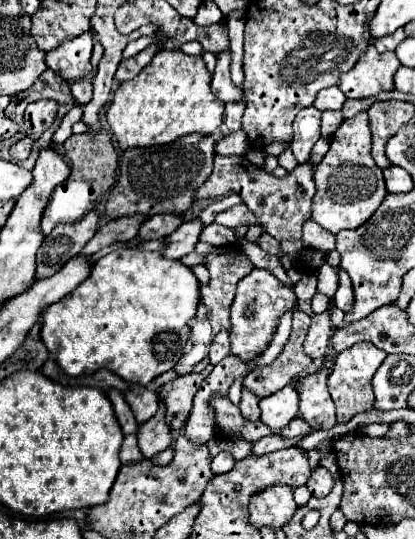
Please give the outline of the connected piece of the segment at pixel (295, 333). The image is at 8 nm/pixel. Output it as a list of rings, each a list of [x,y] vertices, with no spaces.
[[[298,309],[292,315],[292,335],[284,345],[284,351],[270,365],[264,365],[244,377],[244,387],[254,391],[258,397],[268,397],[288,385],[292,379],[300,377],[312,361],[302,351],[306,331],[310,327],[310,317]]]

